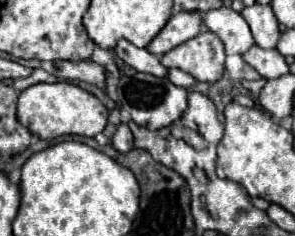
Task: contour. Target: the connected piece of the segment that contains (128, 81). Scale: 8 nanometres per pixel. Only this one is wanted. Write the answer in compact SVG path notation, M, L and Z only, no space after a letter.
M137 73L133 77L123 75L119 79L117 95L119 95L121 109L125 113L129 113L131 119L137 125L143 125L143 127L147 127L151 131L157 131L157 129L163 129L163 127L171 125L187 109L187 89L173 85L165 77L153 77L153 75L147 75L147 73Z

